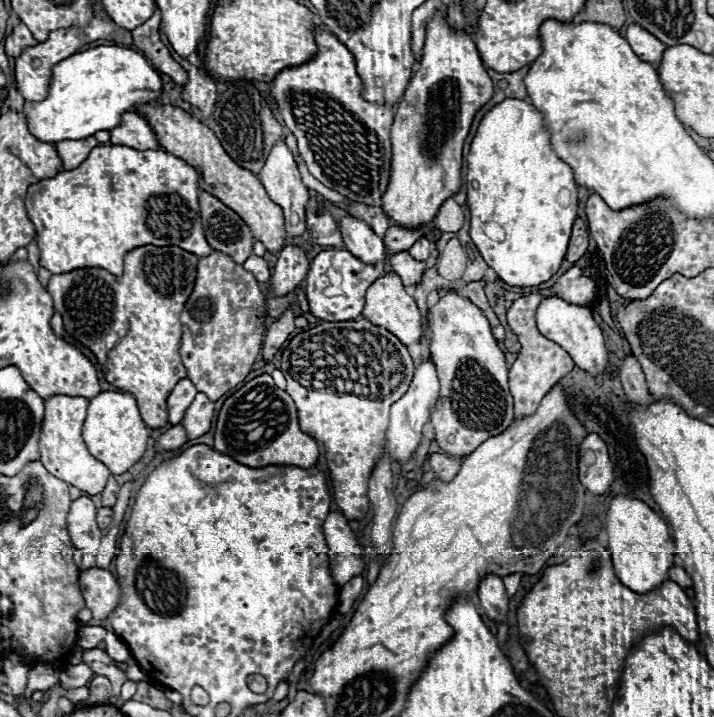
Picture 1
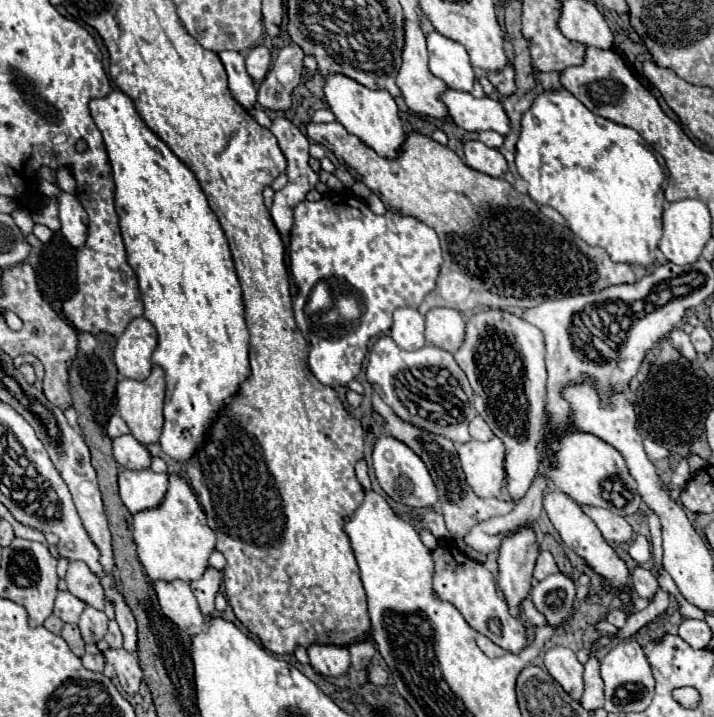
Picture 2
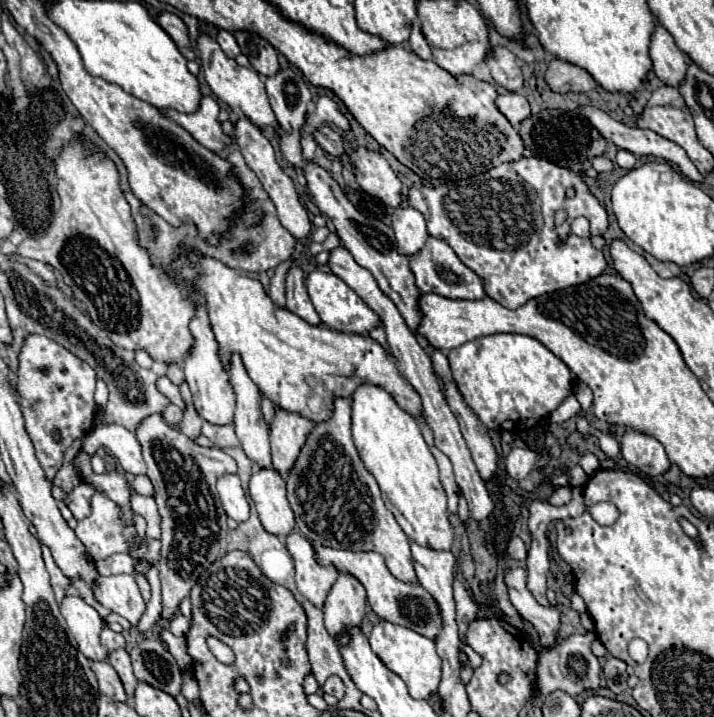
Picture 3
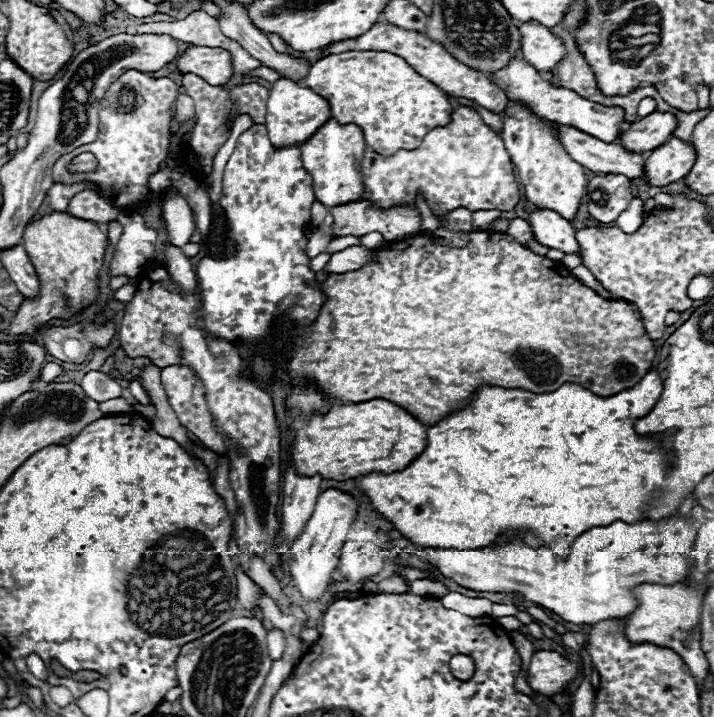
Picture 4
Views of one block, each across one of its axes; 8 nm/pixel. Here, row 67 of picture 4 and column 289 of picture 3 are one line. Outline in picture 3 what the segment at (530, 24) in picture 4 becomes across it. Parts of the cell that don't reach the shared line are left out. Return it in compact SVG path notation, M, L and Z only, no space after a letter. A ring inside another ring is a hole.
M298 530L284 536L284 544L296 566L296 586L298 590L318 608L322 608L326 600L326 592L332 588L338 578L338 570L334 566L322 566L316 560L316 550Z

